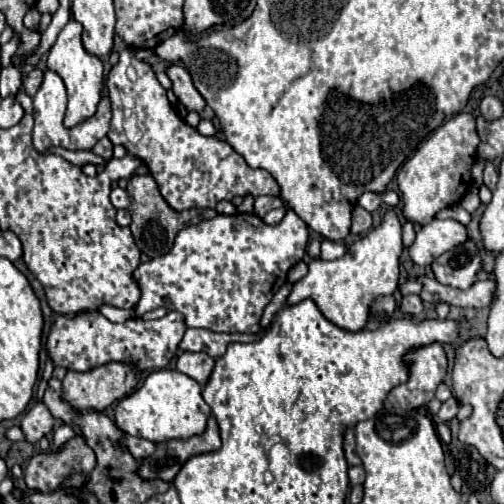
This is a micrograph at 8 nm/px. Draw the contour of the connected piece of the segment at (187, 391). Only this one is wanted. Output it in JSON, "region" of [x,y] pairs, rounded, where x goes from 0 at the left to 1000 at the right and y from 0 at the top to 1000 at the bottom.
{"region":[[[339,732],[300,740],[280,768],[244,788],[228,808],[228,839],[236,851],[244,851],[252,863],[296,871],[304,879],[399,863],[399,855],[411,847],[415,823],[419,812],[399,788],[399,764],[387,752]]]}

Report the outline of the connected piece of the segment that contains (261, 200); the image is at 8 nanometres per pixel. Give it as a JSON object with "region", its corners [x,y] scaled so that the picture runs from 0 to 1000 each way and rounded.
{"region":[[[518,389],[510,391],[504,401],[504,425],[516,433],[540,415],[563,409],[556,391],[546,389]]]}

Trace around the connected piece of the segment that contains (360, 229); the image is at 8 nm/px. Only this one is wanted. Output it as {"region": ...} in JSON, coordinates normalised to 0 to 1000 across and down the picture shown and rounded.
{"region":[[[720,411],[700,415],[700,438],[696,438],[696,466],[720,466],[736,454],[736,423],[724,419]]]}

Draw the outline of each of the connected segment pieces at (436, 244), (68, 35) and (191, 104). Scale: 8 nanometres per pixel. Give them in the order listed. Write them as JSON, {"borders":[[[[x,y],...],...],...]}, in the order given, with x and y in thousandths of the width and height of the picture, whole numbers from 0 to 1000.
{"borders":[[[[859,435],[851,446],[835,450],[823,482],[812,494],[812,506],[823,526],[847,530],[899,490],[927,478],[927,454],[903,435]]],[[[137,42],[125,62],[117,65],[109,89],[97,97],[93,109],[93,137],[105,137],[109,145],[117,145],[117,153],[125,157],[129,173],[133,173],[133,188],[137,188],[137,208],[133,208],[133,224],[129,224],[129,252],[149,252],[157,244],[165,244],[169,236],[185,232],[192,220],[192,208],[200,200],[200,177],[204,177],[204,129],[196,121],[196,113],[177,109],[165,97],[161,85],[161,46],[153,42]]],[[[339,125],[331,133],[331,149],[343,165],[343,181],[351,188],[351,196],[375,216],[375,220],[391,220],[399,224],[403,212],[407,212],[407,196],[399,192],[399,185],[387,177],[383,161],[379,161],[379,149],[367,133],[351,129],[351,125]]]]}

